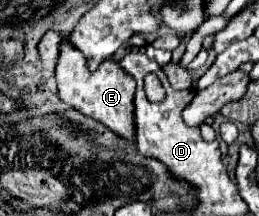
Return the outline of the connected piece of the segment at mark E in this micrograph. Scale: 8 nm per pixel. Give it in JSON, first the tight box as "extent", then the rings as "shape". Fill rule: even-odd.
{"extent":[56,36,136,142],"shape":[[[64,36],[60,44],[60,58],[56,64],[56,82],[58,82],[58,96],[62,102],[68,106],[80,110],[84,116],[98,120],[106,128],[110,128],[114,134],[126,138],[128,142],[134,142],[136,136],[136,120],[134,120],[134,92],[136,92],[136,82],[120,70],[118,62],[114,58],[104,60],[96,72],[90,72],[84,56],[80,50],[72,48],[68,38]]]}

